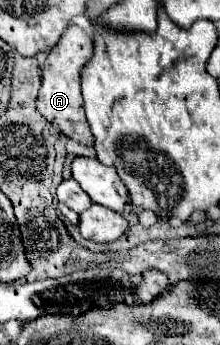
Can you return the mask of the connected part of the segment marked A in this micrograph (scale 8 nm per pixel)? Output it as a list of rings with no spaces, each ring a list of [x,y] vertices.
[[[69,25],[65,33],[61,35],[61,41],[49,51],[49,57],[43,65],[43,77],[41,77],[41,89],[37,97],[37,109],[39,113],[59,127],[59,131],[73,141],[93,147],[93,133],[89,131],[89,123],[83,111],[83,97],[81,97],[81,69],[91,61],[93,57],[93,37],[77,27]]]

